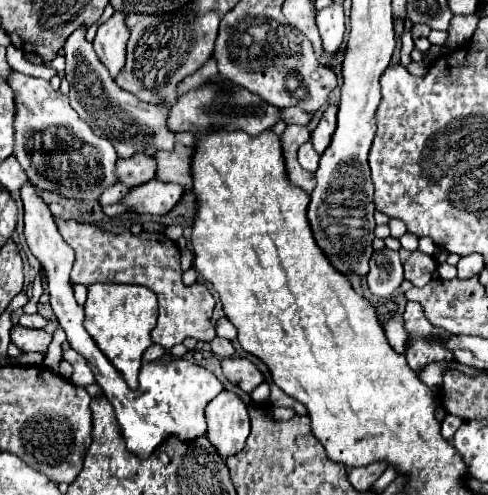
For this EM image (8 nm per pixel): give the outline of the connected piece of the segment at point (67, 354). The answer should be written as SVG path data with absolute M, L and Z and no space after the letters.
M69 348L69 350L63 352L62 358L73 366L73 376L71 376L71 380L73 380L77 386L93 384L93 372L89 370L89 364L85 362L85 358L83 358L79 352L75 352L73 348Z

